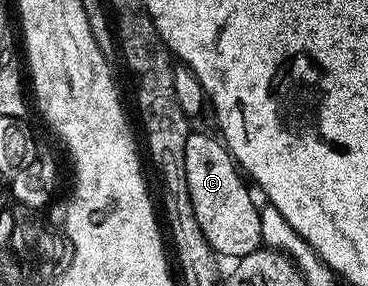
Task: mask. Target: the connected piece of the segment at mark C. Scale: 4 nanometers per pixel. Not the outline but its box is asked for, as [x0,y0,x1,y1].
[186,131,261,258]

